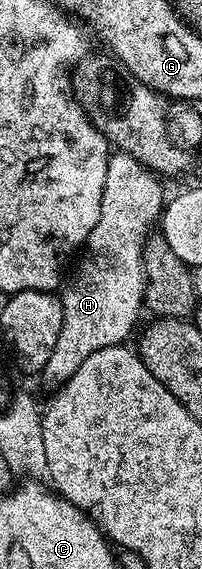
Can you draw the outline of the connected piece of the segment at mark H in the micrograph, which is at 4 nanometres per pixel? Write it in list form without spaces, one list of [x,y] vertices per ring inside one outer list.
[[[115,151],[111,155],[108,174],[104,178],[104,198],[100,198],[100,218],[96,218],[96,226],[92,226],[92,234],[84,245],[86,257],[83,258],[78,273],[71,278],[70,285],[68,280],[60,292],[63,302],[63,326],[44,369],[44,377],[46,376],[47,382],[54,384],[53,386],[60,386],[68,378],[72,378],[72,374],[80,370],[80,362],[96,354],[96,350],[104,350],[117,344],[125,345],[129,341],[126,339],[129,338],[130,331],[131,336],[135,331],[134,323],[137,322],[138,315],[144,312],[146,299],[146,275],[142,261],[144,246],[153,229],[150,227],[159,223],[164,207],[161,183],[163,184],[163,181],[155,173],[129,152]]]

